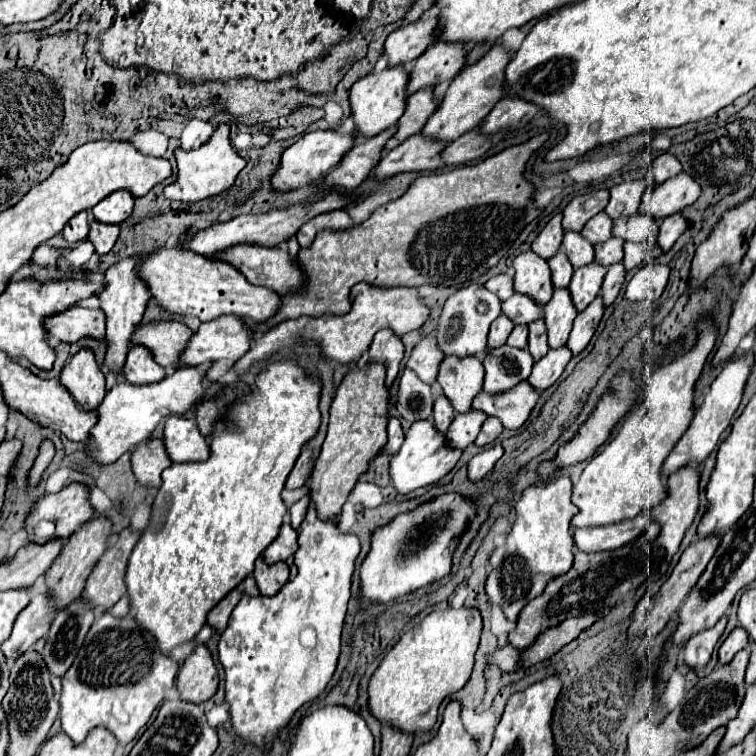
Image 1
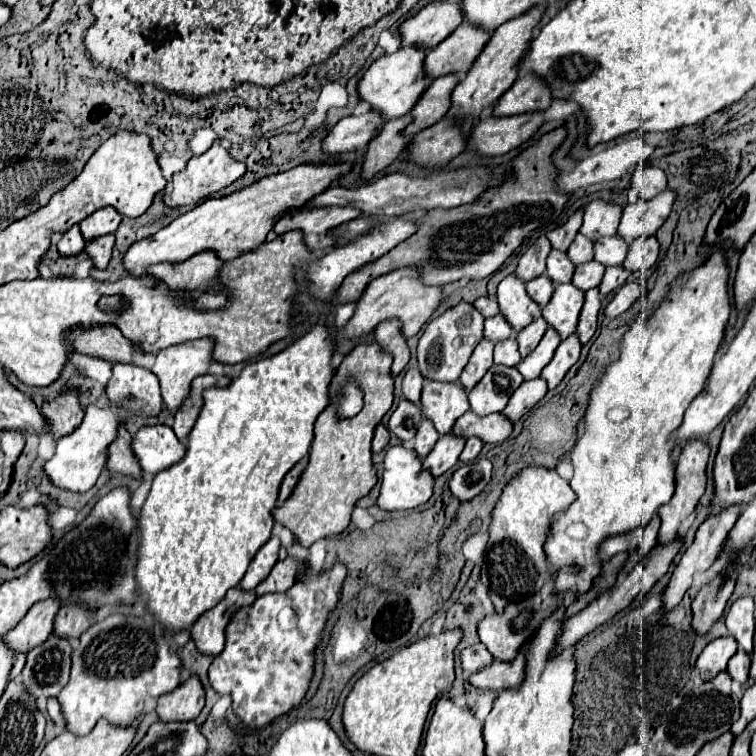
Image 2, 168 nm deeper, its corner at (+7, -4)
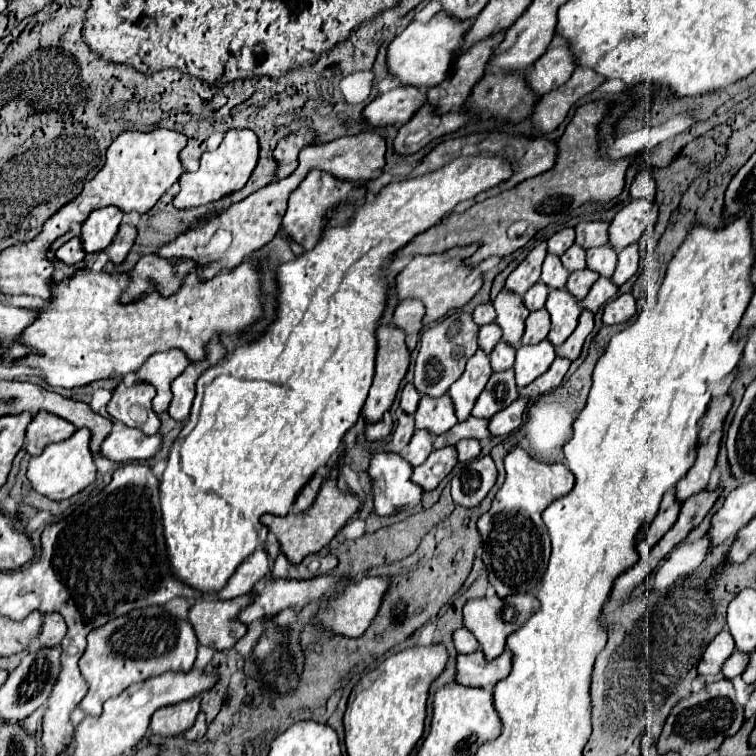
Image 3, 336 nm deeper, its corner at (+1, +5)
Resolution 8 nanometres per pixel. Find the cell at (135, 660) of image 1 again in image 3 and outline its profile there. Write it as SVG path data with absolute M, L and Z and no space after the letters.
M147 606L119 616L87 636L85 654L79 660L89 692L79 704L89 716L103 712L103 702L119 696L133 682L143 682L167 670L189 672L197 654L197 636L187 620L173 616L165 606Z

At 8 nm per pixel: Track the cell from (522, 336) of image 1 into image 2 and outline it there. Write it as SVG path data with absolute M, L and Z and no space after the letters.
M515 337L503 339L501 343L495 345L495 363L513 367L513 365L517 365L519 361L521 361L521 355L519 355L519 347L517 347Z

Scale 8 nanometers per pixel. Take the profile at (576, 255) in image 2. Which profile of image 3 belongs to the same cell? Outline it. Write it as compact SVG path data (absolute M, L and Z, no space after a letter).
M573 244L573 246L561 256L561 260L563 260L563 266L565 266L569 272L575 272L575 270L583 270L583 268L585 268L585 252L583 252L583 248L577 246L577 244Z

